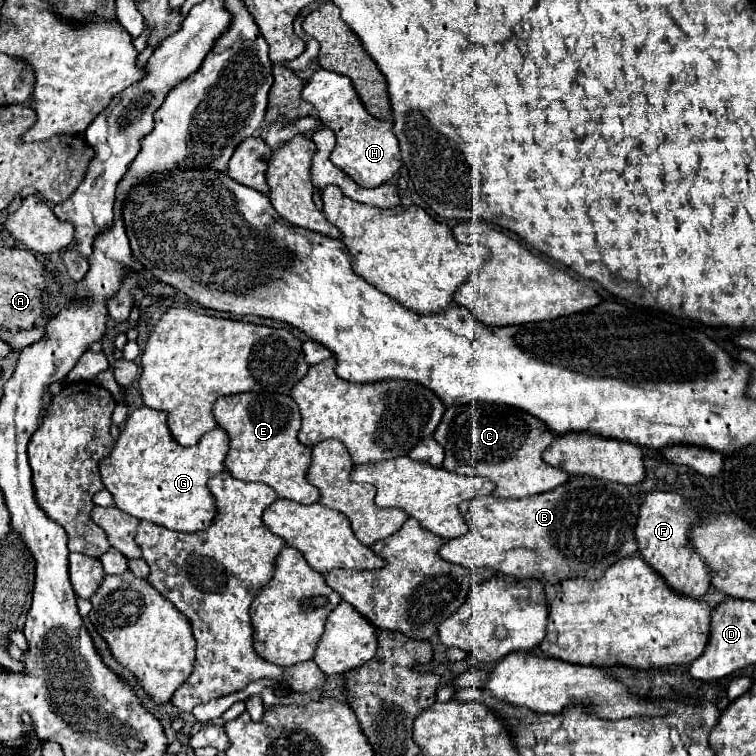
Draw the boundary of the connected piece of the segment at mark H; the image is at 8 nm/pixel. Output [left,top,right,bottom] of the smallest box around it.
[301,69,403,187]

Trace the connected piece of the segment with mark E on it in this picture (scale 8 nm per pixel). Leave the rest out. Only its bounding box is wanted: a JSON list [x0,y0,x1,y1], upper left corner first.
[213,393,317,503]

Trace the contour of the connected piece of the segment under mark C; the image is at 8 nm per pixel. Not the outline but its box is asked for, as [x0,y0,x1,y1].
[433,403,569,497]

